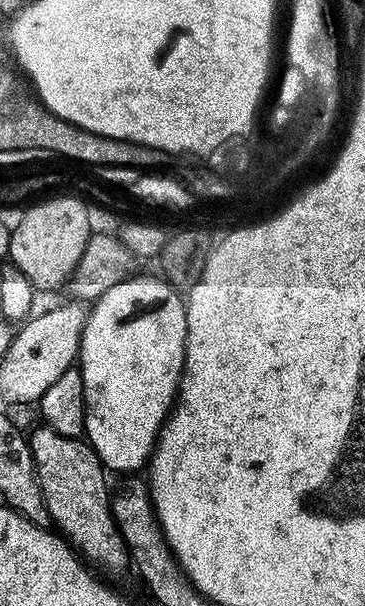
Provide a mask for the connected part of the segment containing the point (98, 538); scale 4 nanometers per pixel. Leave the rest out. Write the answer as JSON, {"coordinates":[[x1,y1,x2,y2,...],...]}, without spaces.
{"coordinates":[[45,423,39,426,39,429,29,430,28,440,34,472,38,475,38,486,42,489,51,522,55,526,58,524,57,532,91,566,99,565,106,573,124,572,126,565,128,569,131,564,130,551,114,522,114,512,110,510,112,489,106,486,106,466,89,441,60,435]]}

